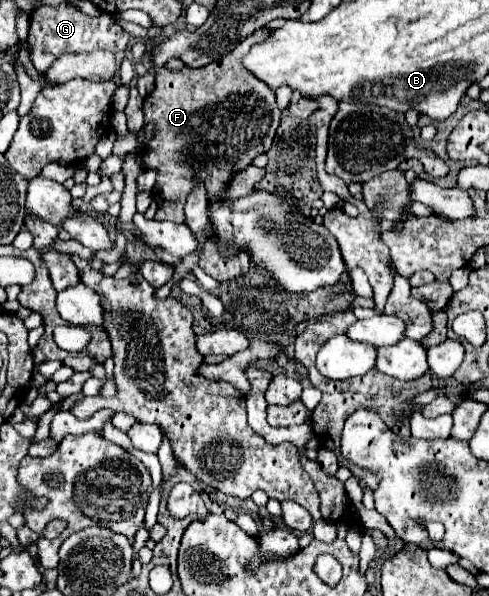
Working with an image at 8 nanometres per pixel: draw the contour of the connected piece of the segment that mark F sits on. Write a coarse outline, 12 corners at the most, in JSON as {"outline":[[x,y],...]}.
{"outline":[[253,32],[203,68],[155,72],[157,220],[183,222],[191,180],[221,198],[271,148],[275,90],[243,66]]}

